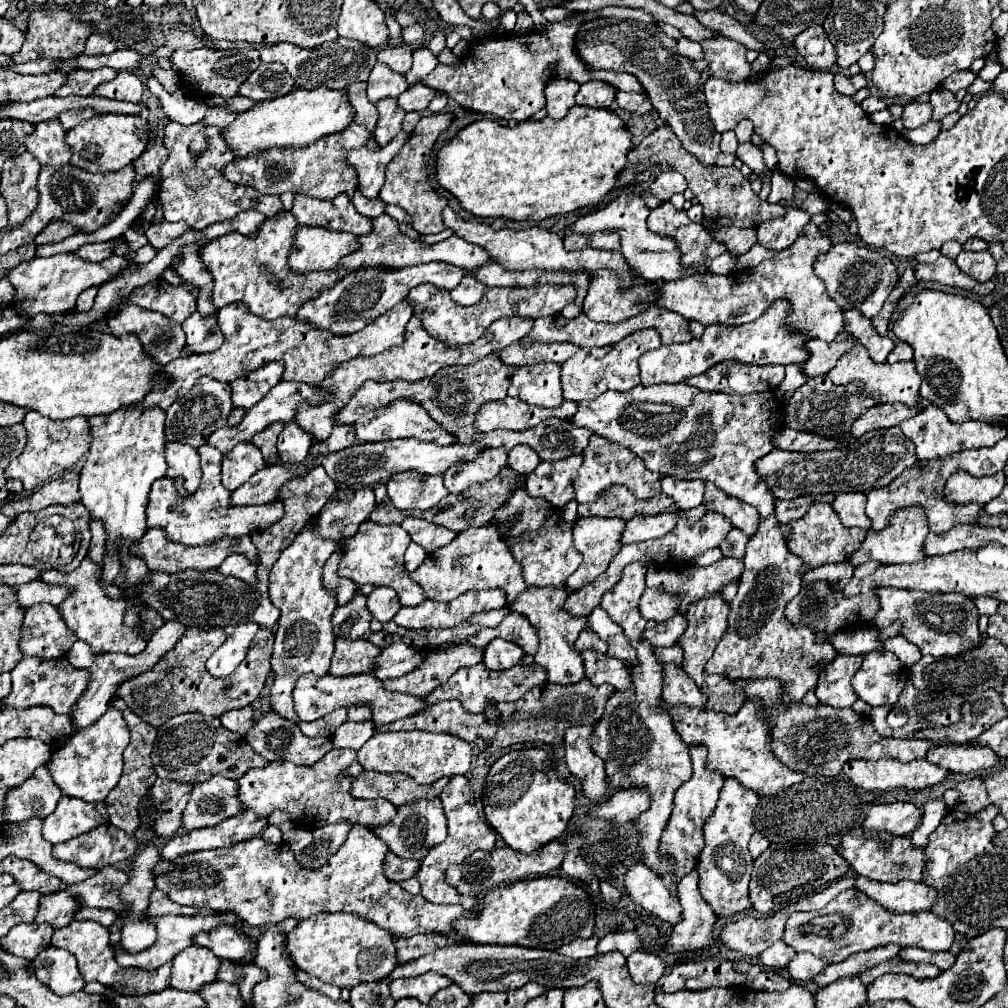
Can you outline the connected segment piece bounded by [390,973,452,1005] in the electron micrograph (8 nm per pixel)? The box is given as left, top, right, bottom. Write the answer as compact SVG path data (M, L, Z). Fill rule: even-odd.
M424 973L412 979L394 979L392 981L392 997L400 999L400 997L416 997L420 1003L428 1005L430 999L442 989L448 987L452 983L452 979L446 979L444 975L438 973Z

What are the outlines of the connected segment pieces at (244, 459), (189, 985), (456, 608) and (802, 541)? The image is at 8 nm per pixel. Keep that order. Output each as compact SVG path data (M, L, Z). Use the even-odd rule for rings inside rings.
M238 443L222 459L222 483L228 491L244 485L258 469L266 465L260 449L254 443Z
M190 945L182 949L172 959L172 973L170 973L170 987L182 991L198 991L204 983L216 981L220 959L208 951L206 947Z
M488 589L488 591L468 591L462 593L460 597L448 601L448 603L438 603L438 601L426 601L420 603L416 607L402 607L396 615L394 615L394 623L404 627L404 629L412 629L412 631L428 631L428 629L446 629L446 627L456 627L464 621L468 621L470 617L478 615L478 613L486 613L498 607L506 605L506 593L498 591L498 589Z
M814 503L808 509L808 513L802 519L798 519L798 523L794 523L790 527L792 527L792 535L788 539L788 549L794 555L798 555L804 561L804 565L808 565L810 569L816 569L826 563L846 561L860 547L862 535L864 535L862 529L842 527L842 523L830 503Z

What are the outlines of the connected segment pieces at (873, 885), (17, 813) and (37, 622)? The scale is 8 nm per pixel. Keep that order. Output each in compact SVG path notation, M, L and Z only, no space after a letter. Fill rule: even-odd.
M858 877L856 887L892 913L930 911L938 897L938 891L934 887L914 881L898 881L892 885L892 883L878 883L866 877Z
M42 767L26 783L10 789L4 799L4 823L22 823L32 817L46 819L60 799L60 787Z
M42 603L26 611L18 643L24 657L60 659L74 641L74 633L62 623L56 607Z

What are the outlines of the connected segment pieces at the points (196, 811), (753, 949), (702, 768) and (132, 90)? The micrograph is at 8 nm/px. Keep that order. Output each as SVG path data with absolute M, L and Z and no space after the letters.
M216 777L194 785L194 795L190 795L190 803L182 815L182 827L186 831L214 827L220 821L242 813L244 805L238 799L238 783L226 777Z
M778 909L770 917L744 917L740 921L728 923L720 931L720 941L728 949L740 951L748 957L758 957L772 943L782 939L784 923L788 921L788 909Z
M688 745L690 749L690 757L692 757L692 765L694 765L694 775L690 777L690 781L686 785L682 785L676 795L674 795L674 811L670 817L670 827L666 827L666 835L662 835L662 849L666 853L670 853L670 857L674 857L678 861L678 881L682 875L686 875L688 871L692 871L698 863L698 855L704 847L704 837L702 837L702 823L704 819L714 811L724 777L718 771L708 769L706 765L706 757L708 757L708 749L702 745Z
M118 71L118 75L112 81L100 83L94 91L94 95L98 97L132 101L132 103L140 103L142 93L144 93L144 85L138 79L138 75L132 71Z

